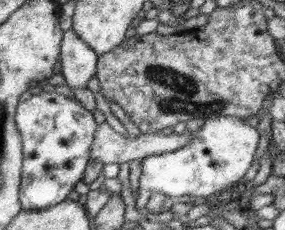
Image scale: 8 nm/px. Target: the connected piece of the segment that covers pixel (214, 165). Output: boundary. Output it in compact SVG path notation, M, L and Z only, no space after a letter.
M219 115L217 118L207 119L197 132L192 133L190 144L167 154L149 156L141 161L142 173L139 178L136 209L138 211L143 209L147 204L147 199L153 193L163 193L174 200L180 196L195 196L199 202L208 200L226 186L231 187L237 182L242 182L245 172L253 164L253 157L258 149L259 140L257 127L247 125L246 118L237 117L237 115Z

